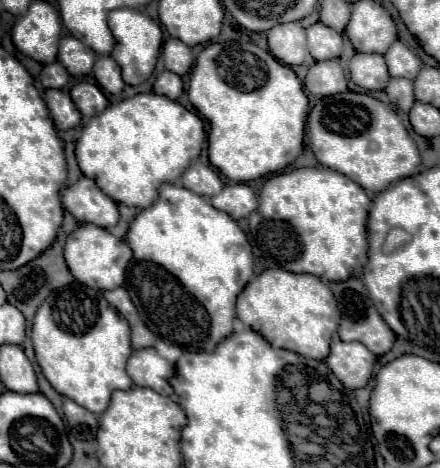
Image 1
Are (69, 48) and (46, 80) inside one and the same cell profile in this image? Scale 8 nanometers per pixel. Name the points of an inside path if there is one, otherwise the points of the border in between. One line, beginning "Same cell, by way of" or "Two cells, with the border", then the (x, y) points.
Two cells, with the border (57, 61), (59, 61), (65, 67), (65, 70), (70, 74), (70, 77), (72, 79)

